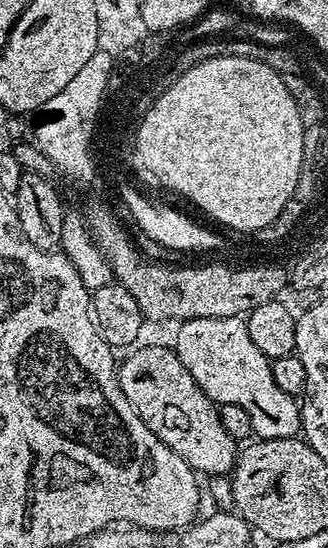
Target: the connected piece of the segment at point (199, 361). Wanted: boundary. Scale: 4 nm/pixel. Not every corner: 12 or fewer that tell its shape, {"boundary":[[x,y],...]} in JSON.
{"boundary":[[242,317],[181,322],[172,348],[254,437],[299,436],[299,402]]}

